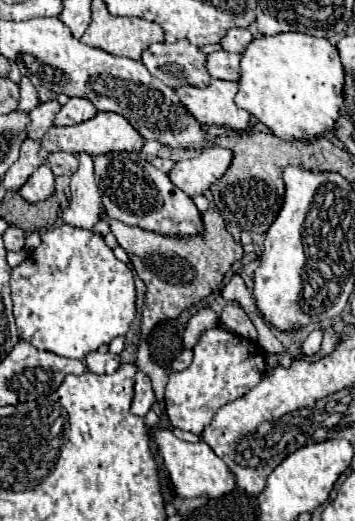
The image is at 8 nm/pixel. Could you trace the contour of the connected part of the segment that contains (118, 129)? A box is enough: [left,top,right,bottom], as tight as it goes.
[46,112,144,156]

